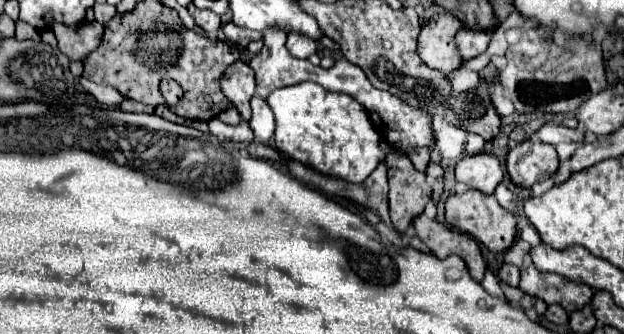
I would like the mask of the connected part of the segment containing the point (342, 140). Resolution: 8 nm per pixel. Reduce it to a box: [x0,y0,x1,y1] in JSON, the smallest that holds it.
[272,83,384,183]

